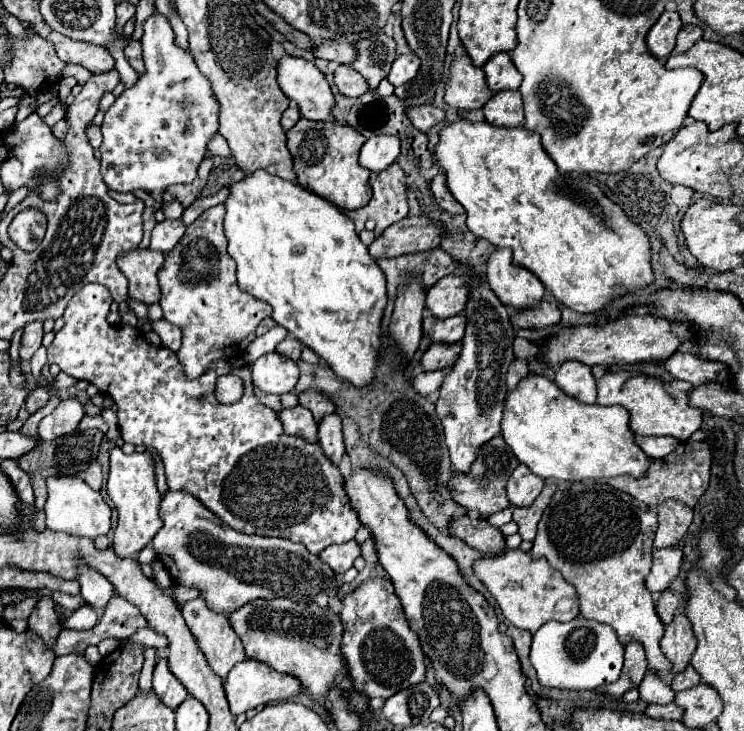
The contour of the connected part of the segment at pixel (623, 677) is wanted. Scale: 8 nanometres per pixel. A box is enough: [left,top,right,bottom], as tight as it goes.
[598,641,648,697]

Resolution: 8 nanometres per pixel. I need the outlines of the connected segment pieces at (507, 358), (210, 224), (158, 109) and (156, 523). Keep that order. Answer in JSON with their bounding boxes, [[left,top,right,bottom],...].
[[436,277,516,473],[160,205,270,379],[100,13,218,193],[106,447,162,557]]

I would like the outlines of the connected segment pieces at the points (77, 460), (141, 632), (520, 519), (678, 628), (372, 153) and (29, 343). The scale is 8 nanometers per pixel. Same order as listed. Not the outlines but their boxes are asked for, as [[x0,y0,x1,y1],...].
[[18,429,104,511],[128,629,166,651],[512,481,558,541],[660,613,696,677],[360,135,400,173],[20,321,44,361]]

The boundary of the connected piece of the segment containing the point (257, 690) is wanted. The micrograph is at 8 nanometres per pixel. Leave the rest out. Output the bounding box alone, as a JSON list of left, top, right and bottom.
[224,659,304,715]

